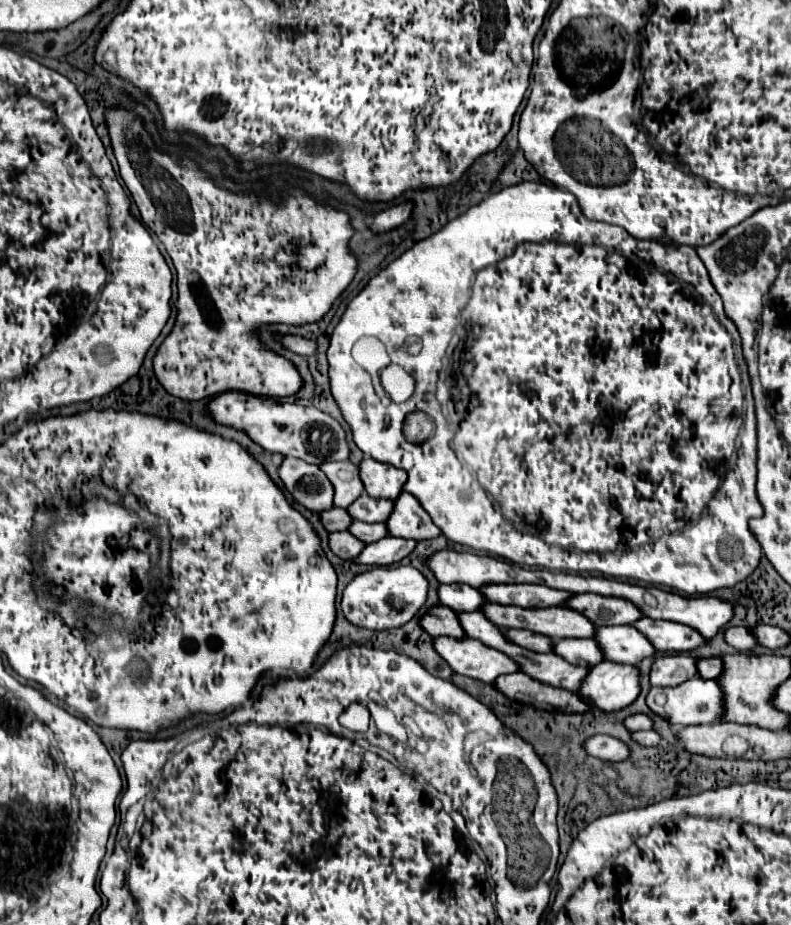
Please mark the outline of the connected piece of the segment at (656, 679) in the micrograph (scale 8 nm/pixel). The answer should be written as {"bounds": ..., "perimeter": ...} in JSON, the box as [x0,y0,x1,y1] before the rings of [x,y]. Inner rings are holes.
{"bounds":[651,653,699,687],"perimeter":[[[687,653],[659,657],[653,663],[653,669],[651,669],[651,685],[677,687],[677,685],[685,683],[687,679],[697,677],[699,675],[697,661],[699,659],[695,659],[695,657],[687,655]]]}

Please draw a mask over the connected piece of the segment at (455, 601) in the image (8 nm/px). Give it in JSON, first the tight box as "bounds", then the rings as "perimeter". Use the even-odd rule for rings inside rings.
{"bounds":[439,583,489,613],"perimeter":[[[467,583],[441,585],[439,587],[439,601],[441,601],[441,605],[455,609],[457,613],[461,613],[461,611],[481,611],[481,607],[489,603],[481,589],[469,587]]]}

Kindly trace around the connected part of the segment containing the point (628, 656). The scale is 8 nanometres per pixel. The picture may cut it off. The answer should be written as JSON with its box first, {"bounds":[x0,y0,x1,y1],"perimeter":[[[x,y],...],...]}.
{"bounds":[595,625,657,665],"perimeter":[[[633,625],[599,627],[595,639],[597,643],[601,643],[607,661],[615,663],[639,665],[643,659],[653,657],[657,653],[653,643]]]}

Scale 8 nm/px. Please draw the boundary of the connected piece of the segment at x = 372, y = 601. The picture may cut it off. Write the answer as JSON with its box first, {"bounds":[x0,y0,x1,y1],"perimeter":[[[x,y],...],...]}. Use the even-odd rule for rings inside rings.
{"bounds":[341,565,429,631],"perimeter":[[[409,565],[397,567],[373,567],[369,571],[359,573],[343,591],[341,609],[349,621],[359,627],[387,631],[409,623],[425,605],[429,591],[429,581],[421,575],[419,569]]]}

